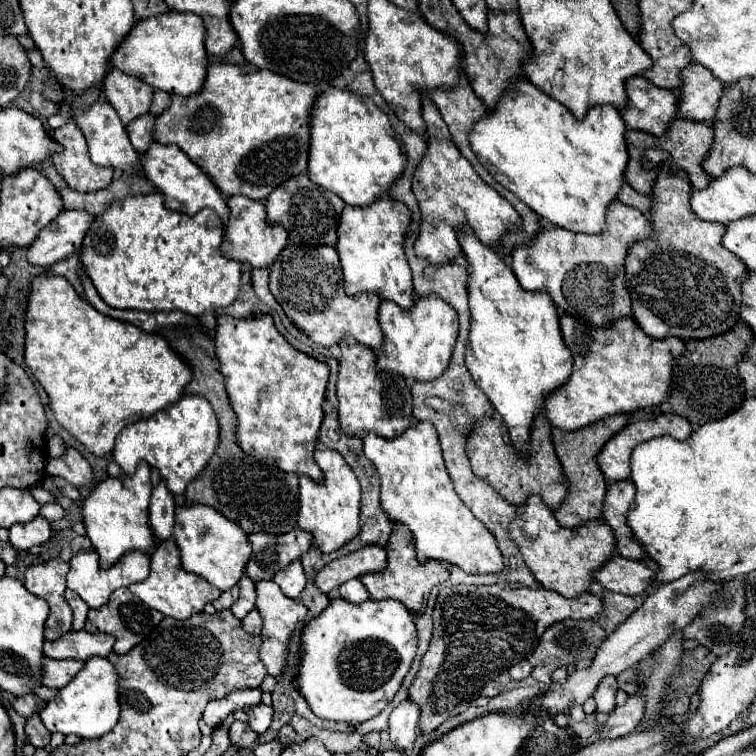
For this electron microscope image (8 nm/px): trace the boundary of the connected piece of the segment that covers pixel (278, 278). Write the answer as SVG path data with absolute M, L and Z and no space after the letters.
M287 245L277 261L271 265L269 289L285 315L317 345L337 345L345 335L353 335L369 349L383 345L383 331L379 327L381 299L375 293L361 293L347 297L343 291L343 271L339 255L333 247L307 249L299 245Z

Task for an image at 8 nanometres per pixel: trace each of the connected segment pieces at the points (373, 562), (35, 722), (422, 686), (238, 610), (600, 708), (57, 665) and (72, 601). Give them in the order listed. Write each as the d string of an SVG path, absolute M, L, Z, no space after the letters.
M367 545L367 547L361 547L359 551L343 555L331 561L329 565L325 565L317 573L315 585L323 593L331 593L339 585L343 585L343 581L351 581L367 573L381 573L385 571L385 567L387 567L385 549L377 545Z
M33 715L27 719L27 725L25 725L25 733L27 733L27 739L33 747L47 747L49 745L49 739L51 739L51 733L47 731L47 727L41 723L39 715Z
M457 585L457 587L441 589L441 593L437 595L437 605L433 609L433 623L435 623L433 639L427 653L423 655L421 669L409 687L409 699L415 701L415 705L419 705L421 709L421 717L419 717L421 733L423 735L433 733L441 723L467 709L469 703L477 699L481 689L489 683L489 677L493 679L495 673L507 671L511 667L511 661L515 665L527 659L535 651L535 645L539 643L539 637L545 633L547 627L563 619L595 619L601 613L603 613L603 601L593 593L567 599L555 591L527 589L527 587L501 589L497 585L483 585L483 587Z
M247 575L241 577L239 587L241 587L241 593L239 593L239 599L235 601L235 605L231 607L231 611L235 613L237 619L243 619L247 615L247 611L251 611L255 607L257 593L255 593L255 583Z
M605 677L597 691L595 691L595 703L597 703L597 713L609 715L615 709L615 693L617 693L617 683L613 677Z
M49 659L43 661L43 685L51 689L63 689L81 669L83 661L79 659Z
M67 589L67 591L65 591L65 599L67 599L67 603L69 603L71 611L73 611L73 629L75 629L75 631L85 629L87 611L89 611L87 603L85 603L77 593L73 593L71 589Z

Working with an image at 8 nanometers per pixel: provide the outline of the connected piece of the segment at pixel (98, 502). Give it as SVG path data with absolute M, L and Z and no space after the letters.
M143 461L137 467L135 475L123 475L121 479L107 477L95 489L91 495L83 501L83 521L87 527L87 535L99 553L99 565L103 569L109 569L119 557L123 557L129 551L141 551L145 555L151 555L157 547L157 539L153 537L151 523L149 523L149 501L151 501L151 467Z

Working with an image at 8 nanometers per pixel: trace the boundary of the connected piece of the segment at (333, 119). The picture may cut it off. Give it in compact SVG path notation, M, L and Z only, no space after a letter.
M327 89L315 103L311 119L309 179L337 193L351 207L367 207L387 197L391 185L401 179L407 159L389 123L389 117L369 99L351 91Z

